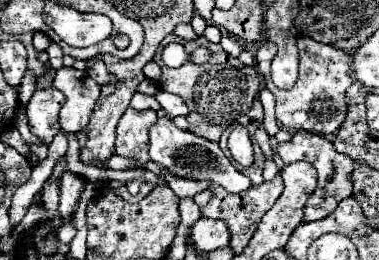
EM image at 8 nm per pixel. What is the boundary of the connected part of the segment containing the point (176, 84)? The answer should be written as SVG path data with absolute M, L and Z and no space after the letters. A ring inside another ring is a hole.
M204 37L194 39L192 45L194 45L192 49L196 49L198 45L204 45L208 49L214 49L216 53L204 65L196 65L192 61L186 61L178 69L170 69L162 65L160 87L184 99L184 103L190 109L188 123L194 135L200 135L204 139L218 143L222 137L222 131L230 127L238 115L248 113L248 109L252 107L252 101L256 99L256 93L260 89L260 75L254 67L242 65L238 59L232 59L226 51L222 51L220 45L214 45Z

